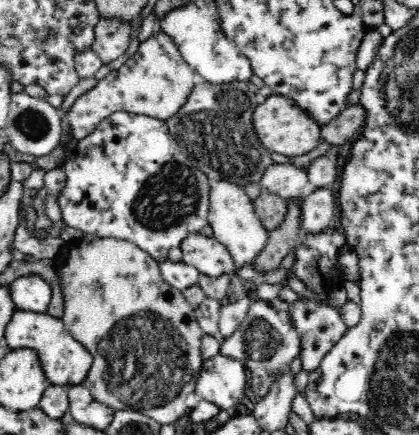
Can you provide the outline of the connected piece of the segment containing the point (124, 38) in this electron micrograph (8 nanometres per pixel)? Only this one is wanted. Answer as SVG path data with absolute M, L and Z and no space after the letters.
M101 16L96 26L92 50L104 64L119 59L129 47L131 30L131 22L107 20Z

